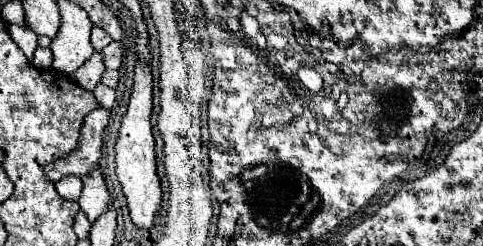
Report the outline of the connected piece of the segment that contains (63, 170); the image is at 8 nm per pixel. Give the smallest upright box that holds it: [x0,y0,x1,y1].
[45,108,109,184]

